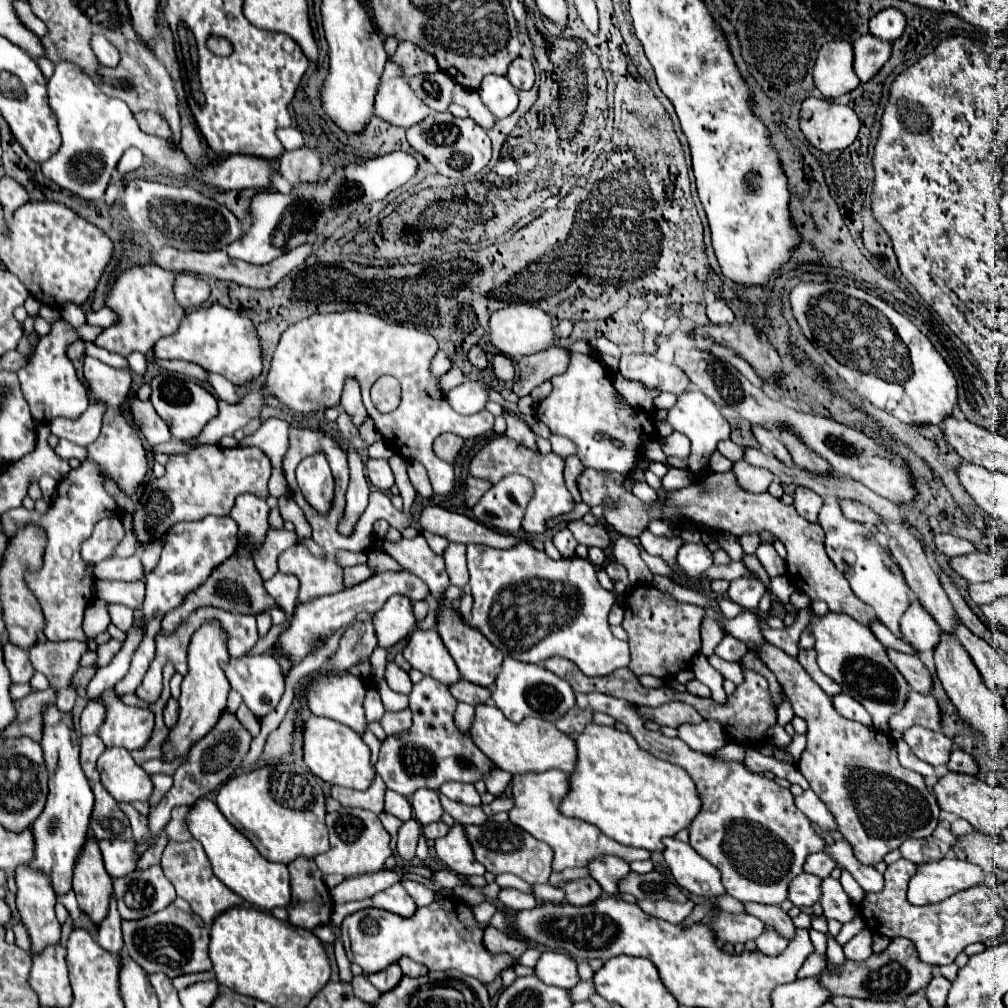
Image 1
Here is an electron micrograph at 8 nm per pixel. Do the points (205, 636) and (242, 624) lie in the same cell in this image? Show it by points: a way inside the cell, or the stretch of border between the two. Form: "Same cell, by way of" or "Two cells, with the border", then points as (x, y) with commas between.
Two cells, with the border (204, 618), (216, 617), (217, 620), (220, 620), (220, 623), (223, 625), (223, 628), (227, 630), (227, 644), (231, 658)

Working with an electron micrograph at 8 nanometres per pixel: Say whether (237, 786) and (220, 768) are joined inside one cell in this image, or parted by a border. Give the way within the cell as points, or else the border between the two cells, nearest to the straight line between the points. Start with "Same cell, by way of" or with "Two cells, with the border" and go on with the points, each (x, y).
Two cells, with the border (214, 794), (229, 778), (232, 778), (234, 774)

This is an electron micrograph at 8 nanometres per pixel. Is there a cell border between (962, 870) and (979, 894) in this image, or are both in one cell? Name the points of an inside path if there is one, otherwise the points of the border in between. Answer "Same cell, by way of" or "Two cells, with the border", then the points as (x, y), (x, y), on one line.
Two cells, with the border (921, 906), (941, 903), (944, 899), (949, 899), (952, 895), (978, 885), (978, 883), (985, 882), (989, 886), (994, 886)

